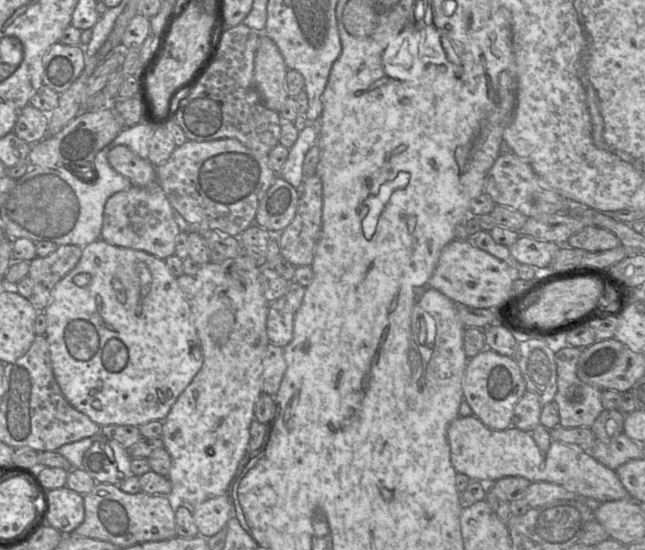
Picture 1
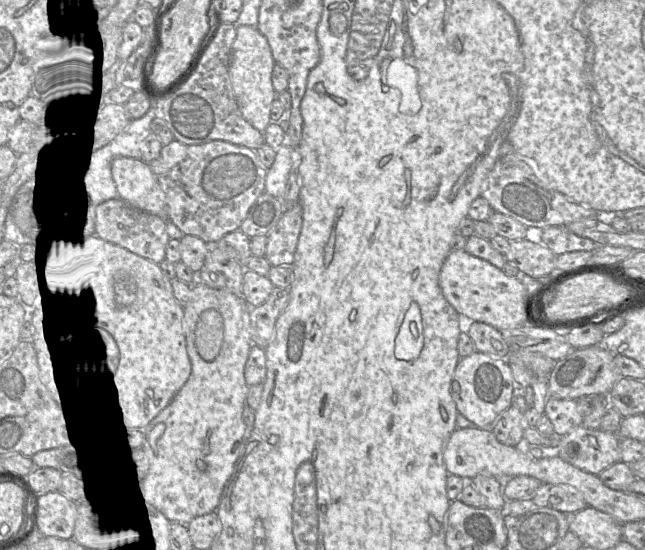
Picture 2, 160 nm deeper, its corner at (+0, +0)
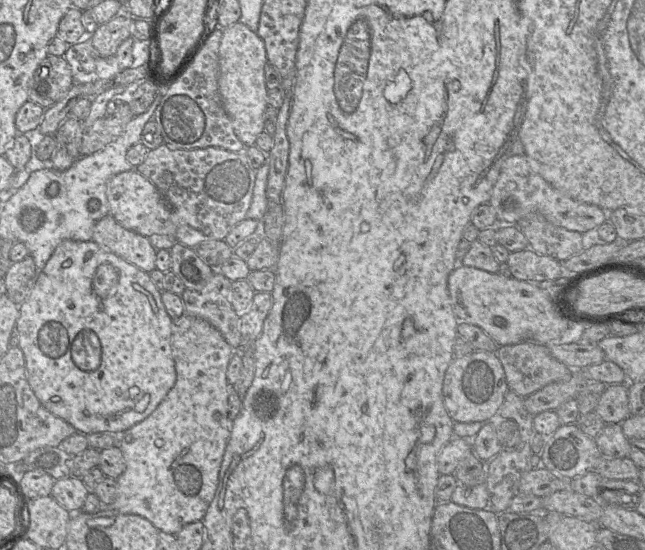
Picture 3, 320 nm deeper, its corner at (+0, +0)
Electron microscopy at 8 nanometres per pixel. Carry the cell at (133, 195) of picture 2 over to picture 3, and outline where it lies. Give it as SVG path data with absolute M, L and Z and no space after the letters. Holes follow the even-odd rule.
M136 169L119 173L109 182L110 215L124 228L145 237L165 235L175 238L175 216L154 184Z

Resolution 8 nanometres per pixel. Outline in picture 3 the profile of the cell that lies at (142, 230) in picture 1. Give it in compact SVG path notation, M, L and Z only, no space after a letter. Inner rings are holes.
M110 214L95 224L92 240L102 248L116 254L147 273L151 273L156 269L155 262L158 250L152 246L149 238L122 227Z

